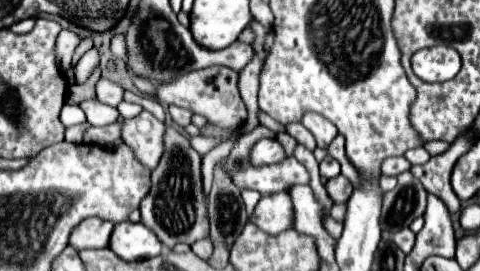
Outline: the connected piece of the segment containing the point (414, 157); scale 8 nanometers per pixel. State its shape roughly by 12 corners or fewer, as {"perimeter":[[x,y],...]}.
{"perimeter":[[426,148],[408,150],[404,156],[410,164],[430,160]]}

